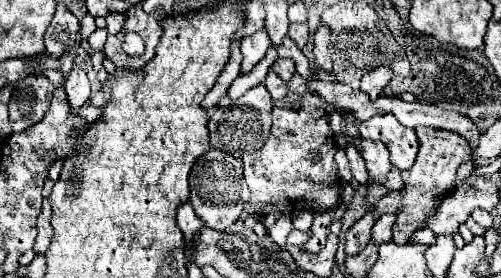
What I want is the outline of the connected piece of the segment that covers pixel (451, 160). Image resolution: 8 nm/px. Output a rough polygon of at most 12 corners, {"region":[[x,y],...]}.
{"region":[[415,128],[421,150],[373,216],[397,214],[393,240],[427,226],[471,160],[469,142]]}

